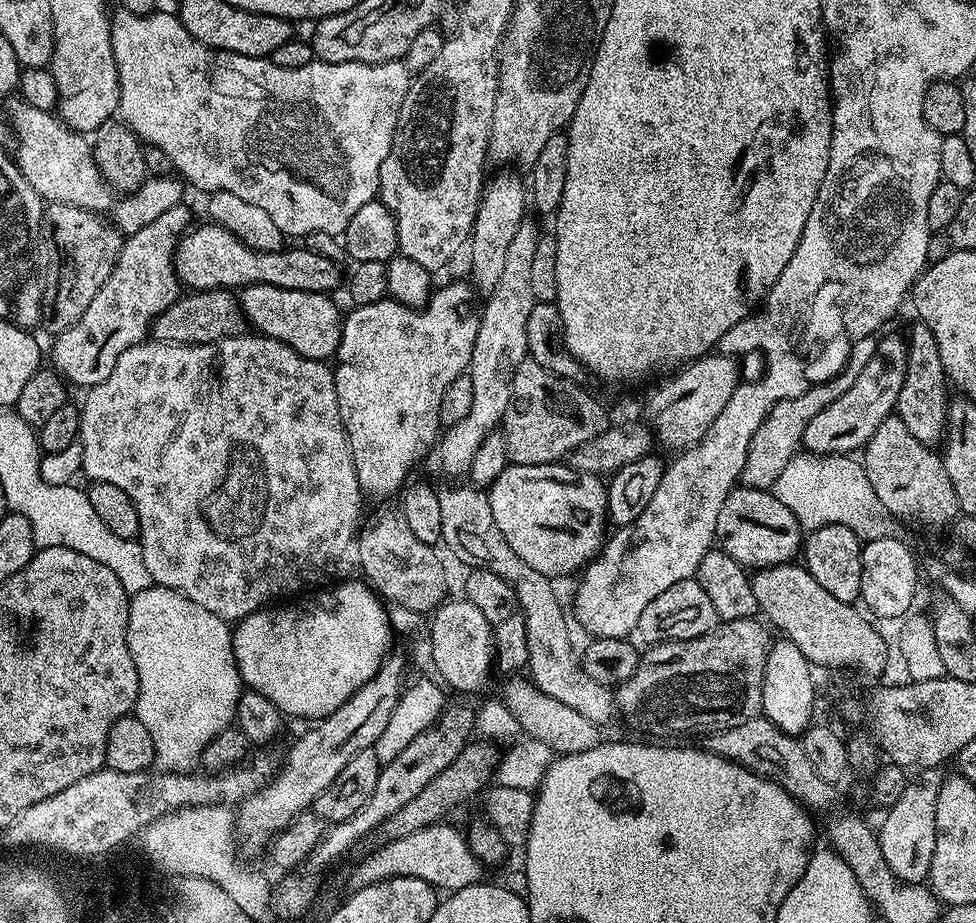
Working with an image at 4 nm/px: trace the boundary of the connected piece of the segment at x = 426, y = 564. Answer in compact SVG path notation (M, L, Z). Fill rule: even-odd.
M395 507L378 513L372 524L367 524L363 525L355 541L354 552L356 548L360 568L364 571L363 579L377 597L389 605L417 614L428 614L439 608L445 599L444 564L436 553L437 549L426 542L418 542L406 518Z

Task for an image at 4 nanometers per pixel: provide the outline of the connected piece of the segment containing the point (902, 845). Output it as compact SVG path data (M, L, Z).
M928 770L917 784L905 783L902 794L890 805L884 821L878 827L882 858L886 858L886 866L894 870L899 880L908 884L924 884L928 880L928 864L920 864L920 856L927 857L936 845L936 803L940 789L941 773Z

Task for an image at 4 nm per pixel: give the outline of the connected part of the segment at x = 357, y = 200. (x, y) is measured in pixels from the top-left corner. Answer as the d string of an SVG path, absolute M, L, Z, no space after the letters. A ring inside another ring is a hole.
M117 7L111 13L112 45L114 46L114 62L118 66L118 86L120 87L120 106L118 116L127 124L145 145L166 150L166 158L170 158L173 169L189 185L201 188L204 194L229 192L238 194L238 198L250 202L250 206L258 206L266 210L274 221L274 226L282 230L285 237L303 238L312 232L326 230L326 234L339 237L350 226L350 218L366 202L377 199L380 190L380 171L382 162L386 162L386 154L390 154L392 139L396 133L396 123L402 102L408 93L410 73L403 60L391 60L381 64L363 64L362 62L342 62L341 64L325 64L313 62L306 66L287 68L274 66L270 58L262 56L243 56L233 52L220 52L217 48L208 48L198 42L182 26L179 15L163 10L149 12L147 16L132 14L130 10Z

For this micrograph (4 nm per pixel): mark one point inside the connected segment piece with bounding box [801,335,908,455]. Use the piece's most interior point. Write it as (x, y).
(846, 425)

